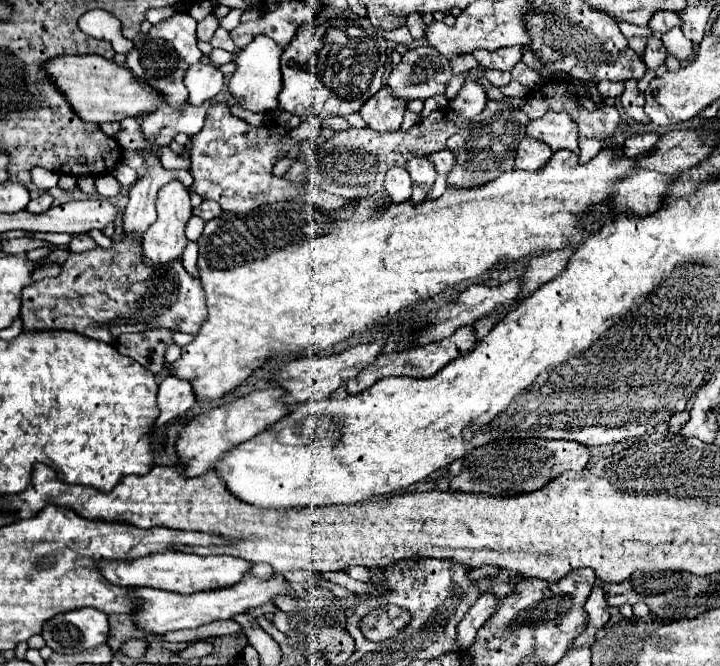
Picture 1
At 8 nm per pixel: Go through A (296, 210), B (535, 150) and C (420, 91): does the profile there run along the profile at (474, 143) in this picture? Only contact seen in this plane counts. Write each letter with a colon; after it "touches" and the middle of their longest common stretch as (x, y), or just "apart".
A: touches (483, 183)
B: touches (516, 151)
C: apart

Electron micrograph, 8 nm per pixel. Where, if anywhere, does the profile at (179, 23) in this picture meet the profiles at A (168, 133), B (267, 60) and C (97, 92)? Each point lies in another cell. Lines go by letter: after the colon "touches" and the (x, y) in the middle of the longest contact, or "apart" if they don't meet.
A: touches (174, 108)
B: apart
C: touches (146, 83)

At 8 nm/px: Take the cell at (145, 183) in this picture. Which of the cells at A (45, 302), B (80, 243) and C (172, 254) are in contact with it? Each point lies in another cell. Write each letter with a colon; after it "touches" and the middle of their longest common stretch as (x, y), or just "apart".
A: touches (132, 240)
B: apart
C: touches (156, 200)

